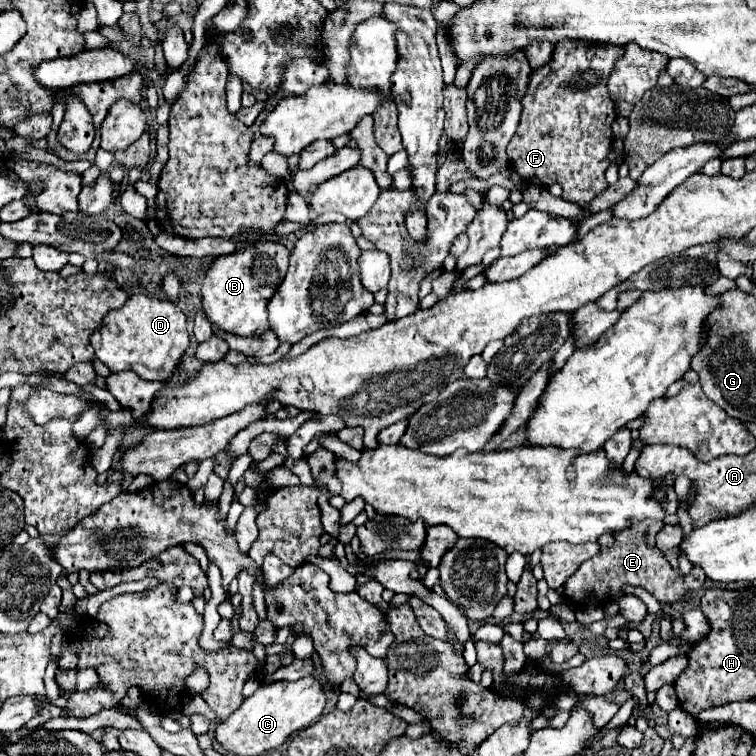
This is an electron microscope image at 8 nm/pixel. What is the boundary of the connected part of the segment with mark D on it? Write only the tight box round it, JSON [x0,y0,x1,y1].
[90,294,190,382]

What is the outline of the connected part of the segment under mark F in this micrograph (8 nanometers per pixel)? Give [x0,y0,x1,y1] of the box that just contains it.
[508,40,622,208]

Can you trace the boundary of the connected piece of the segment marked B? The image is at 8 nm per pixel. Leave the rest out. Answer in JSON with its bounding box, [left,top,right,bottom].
[202,240,290,336]

